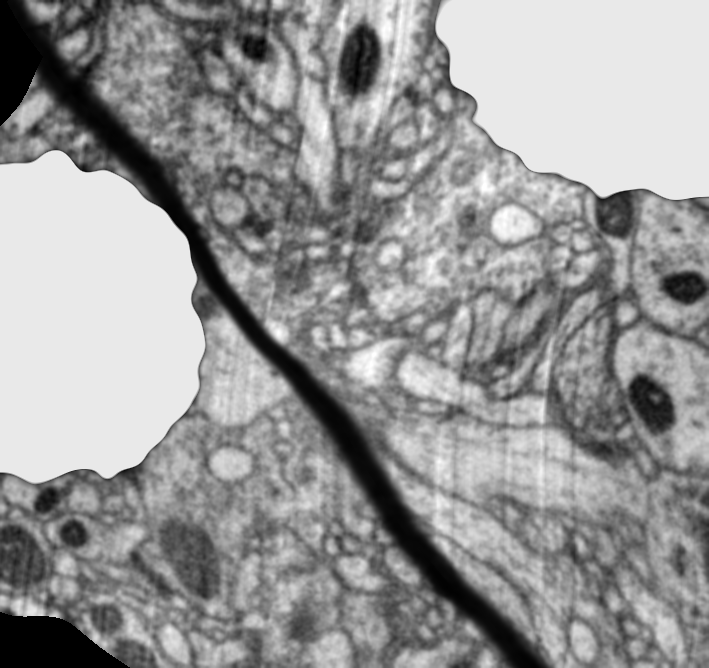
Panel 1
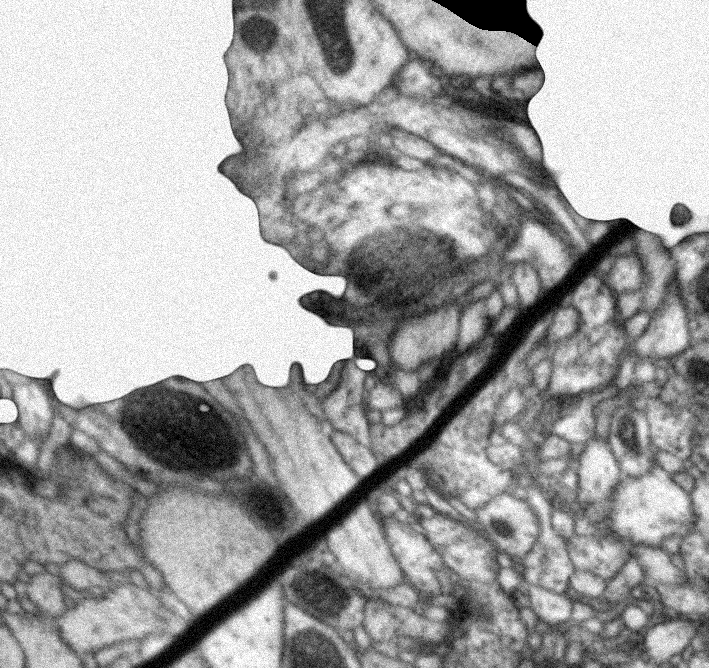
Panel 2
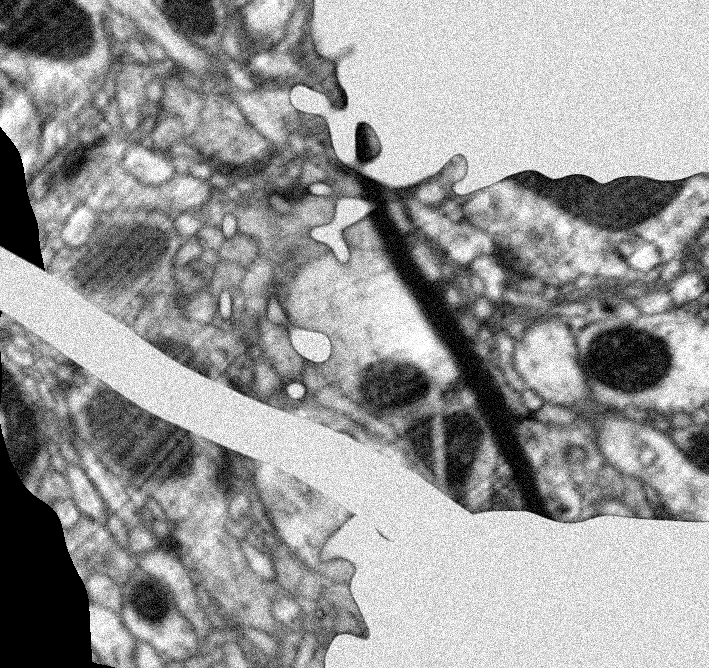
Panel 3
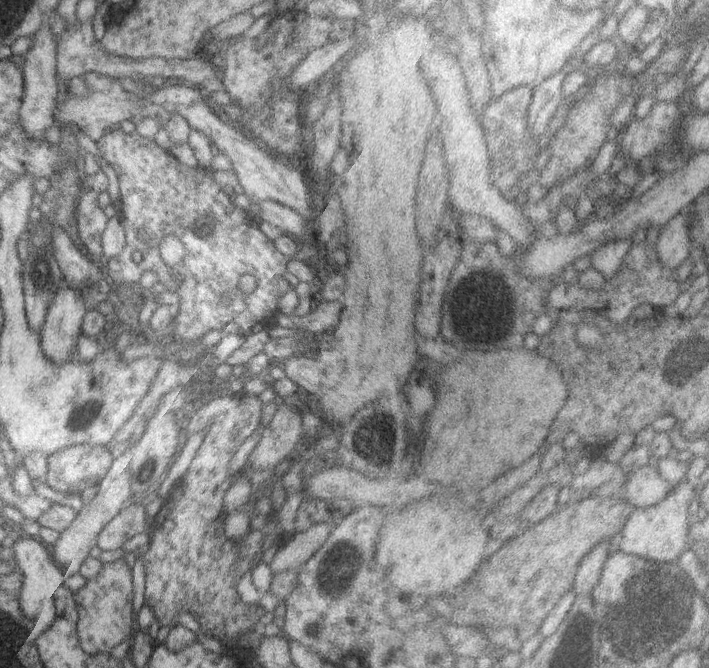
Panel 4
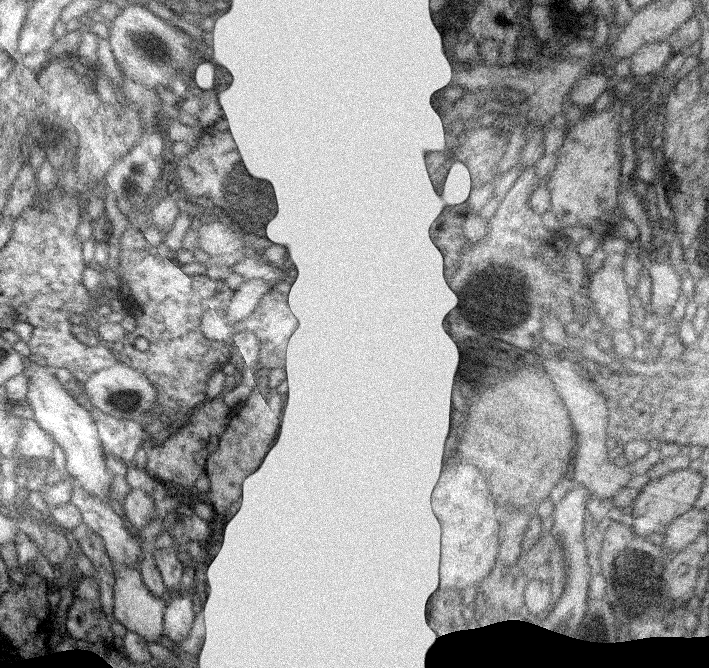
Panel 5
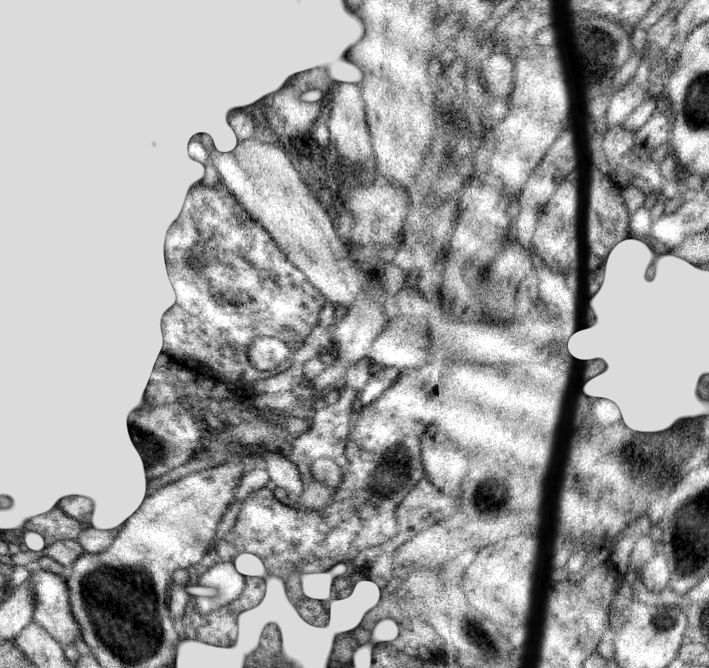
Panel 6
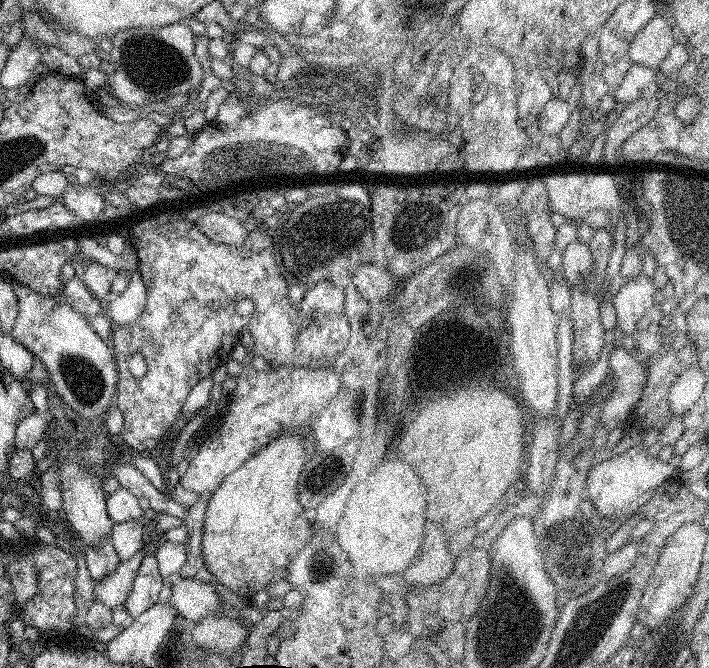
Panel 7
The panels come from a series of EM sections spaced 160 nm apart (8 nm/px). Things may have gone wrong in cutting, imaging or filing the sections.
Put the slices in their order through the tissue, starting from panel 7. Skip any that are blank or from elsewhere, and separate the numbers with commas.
7, 5, 2, 4, 1, 6, 3

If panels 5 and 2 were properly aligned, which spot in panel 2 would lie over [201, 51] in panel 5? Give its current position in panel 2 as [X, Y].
[474, 133]

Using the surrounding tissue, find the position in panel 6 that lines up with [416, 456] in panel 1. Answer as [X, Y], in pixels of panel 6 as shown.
[454, 245]

